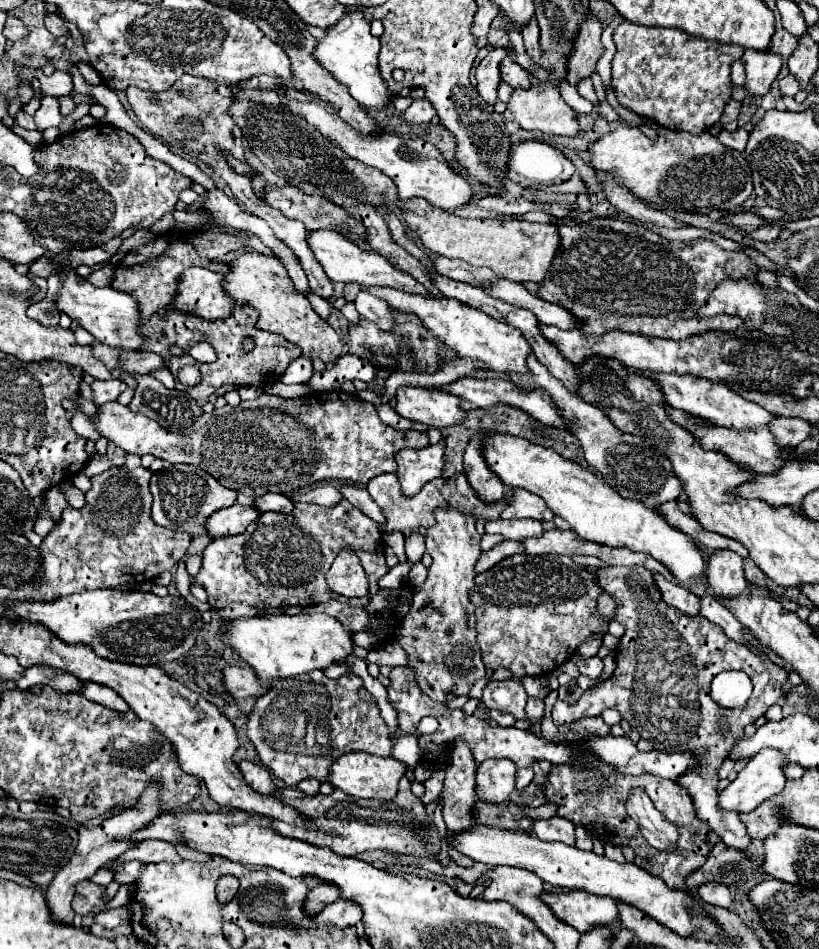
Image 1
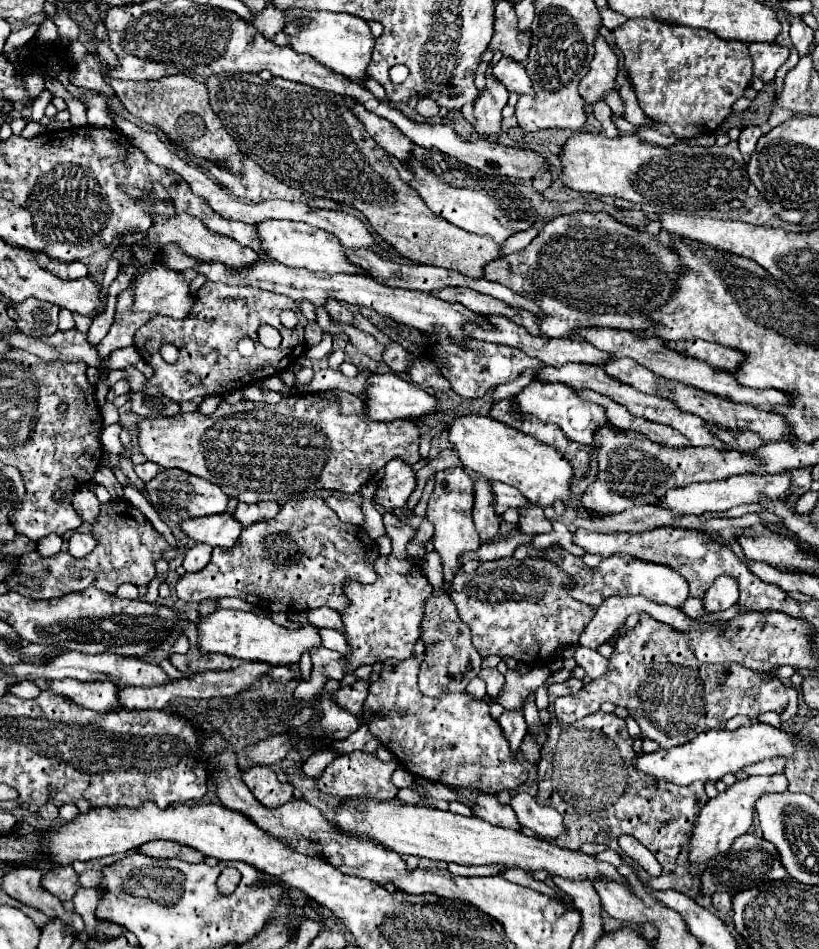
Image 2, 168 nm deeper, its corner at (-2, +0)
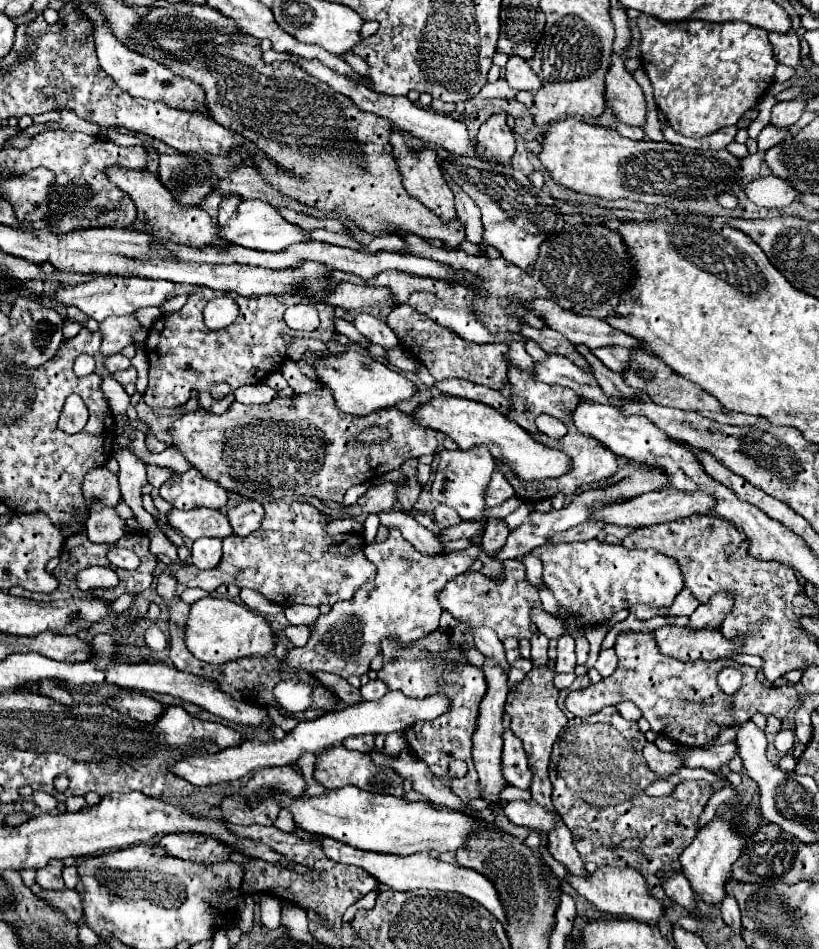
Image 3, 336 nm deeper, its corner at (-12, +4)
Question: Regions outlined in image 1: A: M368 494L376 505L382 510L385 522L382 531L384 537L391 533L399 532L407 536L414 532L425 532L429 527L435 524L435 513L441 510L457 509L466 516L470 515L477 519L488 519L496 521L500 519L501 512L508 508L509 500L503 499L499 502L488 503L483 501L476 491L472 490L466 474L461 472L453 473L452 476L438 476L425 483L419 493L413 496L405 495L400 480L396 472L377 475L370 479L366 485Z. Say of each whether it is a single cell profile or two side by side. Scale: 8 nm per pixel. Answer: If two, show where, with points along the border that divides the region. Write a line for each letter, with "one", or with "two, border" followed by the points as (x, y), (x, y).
A: one

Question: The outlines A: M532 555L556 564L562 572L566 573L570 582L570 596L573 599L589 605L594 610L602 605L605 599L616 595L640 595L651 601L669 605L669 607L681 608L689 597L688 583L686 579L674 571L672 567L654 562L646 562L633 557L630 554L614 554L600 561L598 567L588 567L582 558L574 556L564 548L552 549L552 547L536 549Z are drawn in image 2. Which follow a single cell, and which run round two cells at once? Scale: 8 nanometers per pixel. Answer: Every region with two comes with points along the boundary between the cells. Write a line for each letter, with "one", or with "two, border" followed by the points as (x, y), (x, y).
A: one

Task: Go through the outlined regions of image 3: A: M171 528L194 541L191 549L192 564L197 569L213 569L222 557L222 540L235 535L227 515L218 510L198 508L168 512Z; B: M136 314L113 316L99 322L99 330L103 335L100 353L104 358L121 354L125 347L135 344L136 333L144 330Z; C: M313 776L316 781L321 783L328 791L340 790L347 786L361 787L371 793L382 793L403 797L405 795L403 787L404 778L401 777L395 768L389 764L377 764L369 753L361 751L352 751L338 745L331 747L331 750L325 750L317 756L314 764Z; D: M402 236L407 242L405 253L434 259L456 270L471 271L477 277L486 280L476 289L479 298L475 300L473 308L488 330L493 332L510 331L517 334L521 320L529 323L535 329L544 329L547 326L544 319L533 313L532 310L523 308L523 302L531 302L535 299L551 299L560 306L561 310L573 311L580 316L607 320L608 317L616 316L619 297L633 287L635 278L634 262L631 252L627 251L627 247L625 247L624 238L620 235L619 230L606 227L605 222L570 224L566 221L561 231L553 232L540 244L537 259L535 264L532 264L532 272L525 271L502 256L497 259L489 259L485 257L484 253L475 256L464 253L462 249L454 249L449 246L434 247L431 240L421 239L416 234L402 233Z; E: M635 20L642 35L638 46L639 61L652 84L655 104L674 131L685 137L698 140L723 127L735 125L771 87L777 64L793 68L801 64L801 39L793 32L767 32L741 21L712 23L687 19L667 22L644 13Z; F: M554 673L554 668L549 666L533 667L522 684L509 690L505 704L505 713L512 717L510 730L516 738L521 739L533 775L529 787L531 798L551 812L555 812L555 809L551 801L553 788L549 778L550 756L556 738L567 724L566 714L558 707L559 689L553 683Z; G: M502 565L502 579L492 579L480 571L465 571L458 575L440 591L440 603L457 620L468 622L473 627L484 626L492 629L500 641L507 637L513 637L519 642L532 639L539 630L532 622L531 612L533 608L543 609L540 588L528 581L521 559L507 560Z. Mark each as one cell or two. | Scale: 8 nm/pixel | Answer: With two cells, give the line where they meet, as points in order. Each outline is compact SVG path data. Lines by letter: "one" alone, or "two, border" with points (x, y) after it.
A: two, border (193, 540), (201, 537), (216, 537), (221, 540)
B: one
C: one
D: one
E: two, border (769, 32), (767, 36), (776, 64)
F: one
G: one

